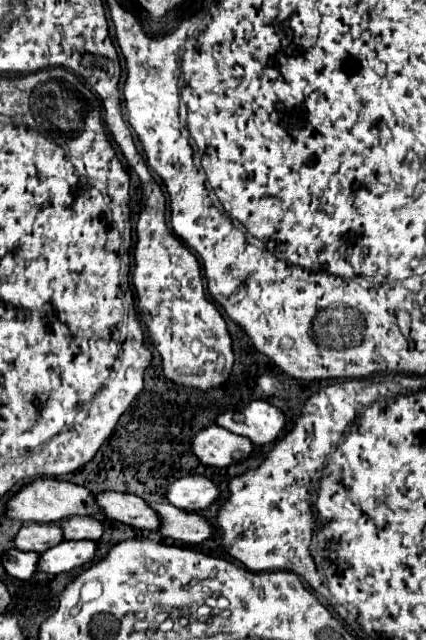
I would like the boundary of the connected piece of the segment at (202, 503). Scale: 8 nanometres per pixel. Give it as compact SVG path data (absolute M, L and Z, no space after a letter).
M191 474L191 476L179 478L167 488L169 502L177 508L191 510L191 512L209 508L215 500L221 498L221 494L223 494L223 490L219 488L219 484L215 484L213 480L209 480L201 474Z

